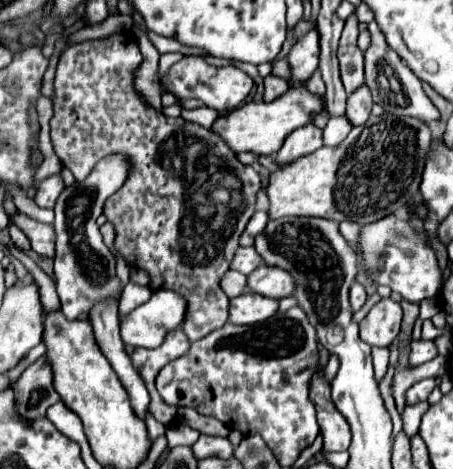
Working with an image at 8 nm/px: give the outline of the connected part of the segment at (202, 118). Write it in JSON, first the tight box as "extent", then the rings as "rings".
{"extent":[181,106,219,128],"rings":[[[181,106],[181,118],[185,118],[187,122],[195,122],[195,124],[201,124],[203,128],[211,128],[211,124],[215,122],[219,114],[211,108],[195,108],[195,110],[187,110]]]}

